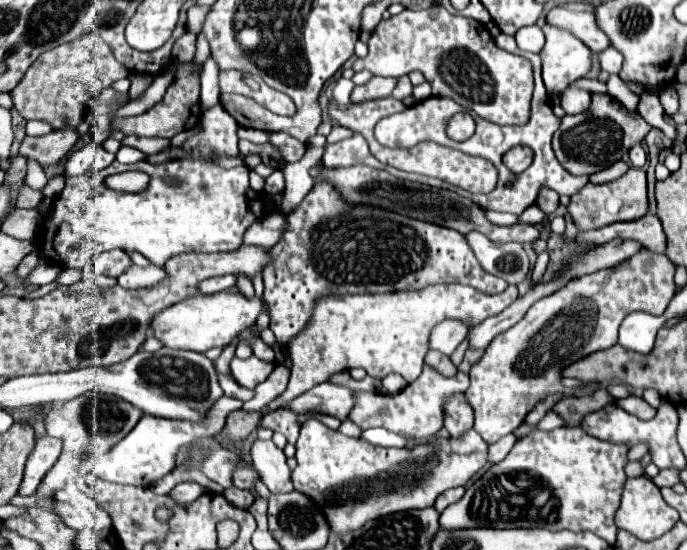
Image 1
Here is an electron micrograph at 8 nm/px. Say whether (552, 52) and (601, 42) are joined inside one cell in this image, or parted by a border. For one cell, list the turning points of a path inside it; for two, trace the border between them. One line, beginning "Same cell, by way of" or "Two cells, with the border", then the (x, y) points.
Two cells, with the border (546, 24), (551, 24), (553, 27), (558, 27), (564, 29), (565, 31), (571, 32), (571, 35), (574, 35), (578, 40), (581, 40), (593, 53)

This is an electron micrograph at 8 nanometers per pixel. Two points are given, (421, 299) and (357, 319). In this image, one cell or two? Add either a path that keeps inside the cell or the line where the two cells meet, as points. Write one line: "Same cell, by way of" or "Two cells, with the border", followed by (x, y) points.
Same cell, by way of (389, 308)

